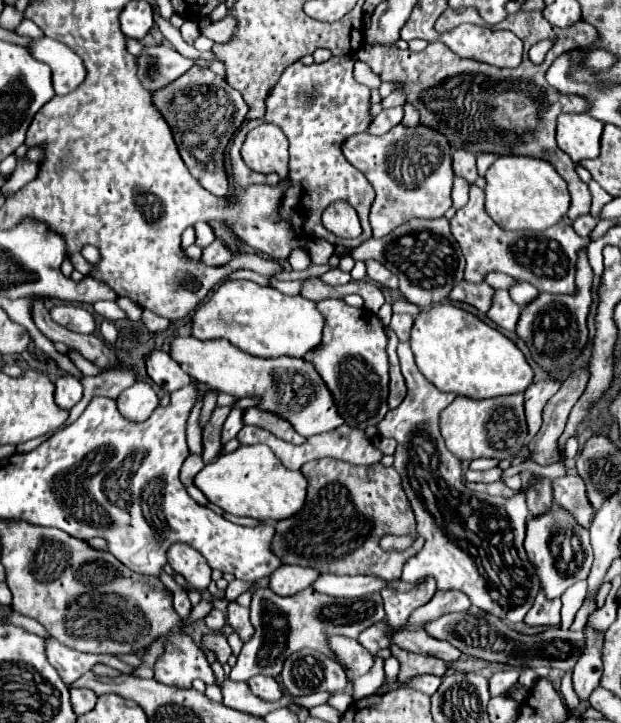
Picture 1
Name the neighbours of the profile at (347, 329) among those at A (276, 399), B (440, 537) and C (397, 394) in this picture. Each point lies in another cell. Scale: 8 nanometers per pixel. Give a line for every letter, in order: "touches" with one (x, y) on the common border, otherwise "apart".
A: touches (326, 387)
B: touches (382, 418)
C: touches (388, 368)

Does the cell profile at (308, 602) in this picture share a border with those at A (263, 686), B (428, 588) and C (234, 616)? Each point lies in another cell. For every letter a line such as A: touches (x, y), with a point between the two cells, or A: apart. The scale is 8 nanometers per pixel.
A: touches (261, 674)
B: touches (382, 605)
C: touches (251, 624)

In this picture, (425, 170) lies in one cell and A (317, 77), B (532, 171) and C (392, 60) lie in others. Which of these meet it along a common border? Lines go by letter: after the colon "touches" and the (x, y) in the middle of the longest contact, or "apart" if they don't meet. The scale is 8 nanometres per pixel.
A: touches (362, 175)
B: apart
C: touches (439, 132)

